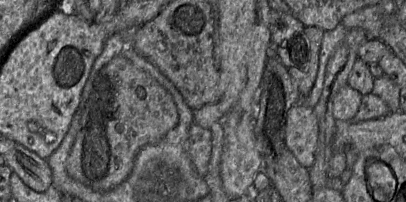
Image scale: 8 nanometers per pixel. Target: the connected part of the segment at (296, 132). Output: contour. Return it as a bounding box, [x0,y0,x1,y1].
[285,103,319,169]

